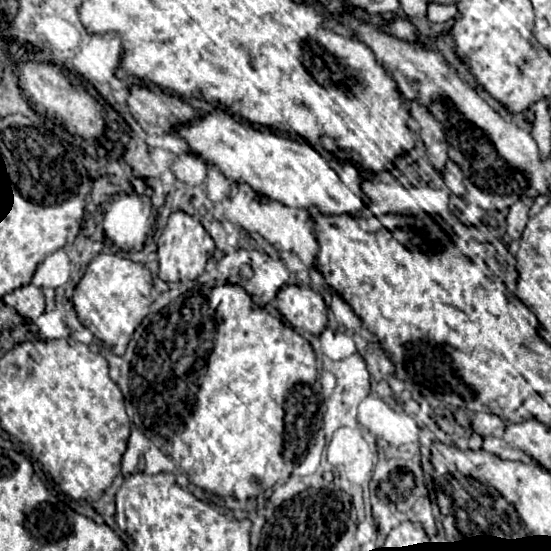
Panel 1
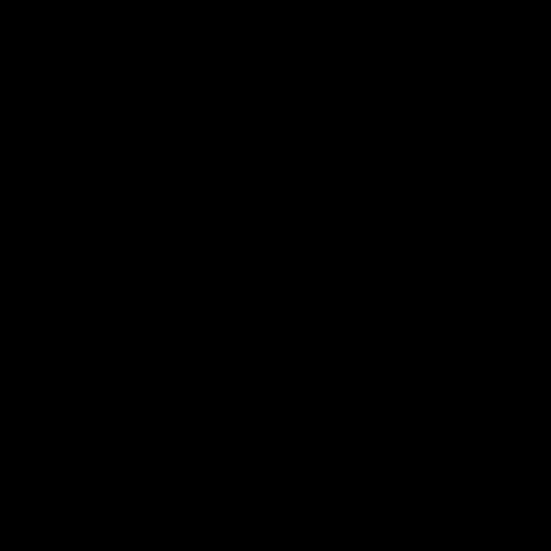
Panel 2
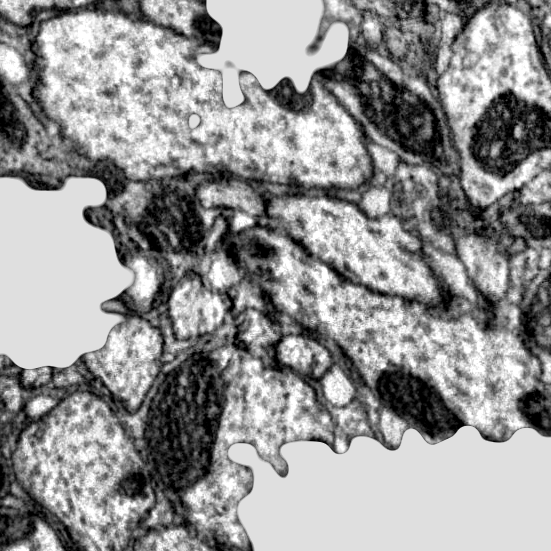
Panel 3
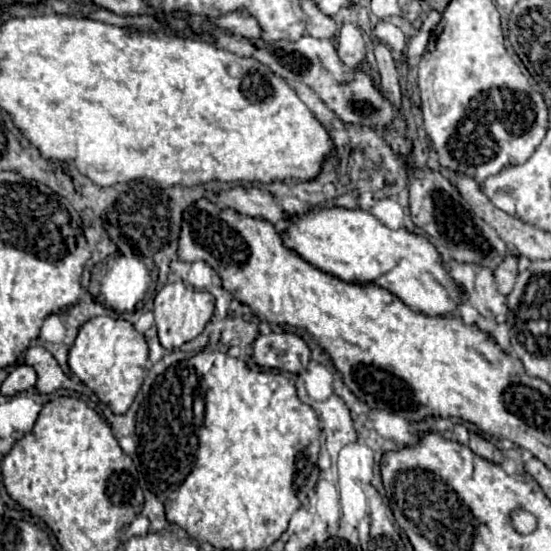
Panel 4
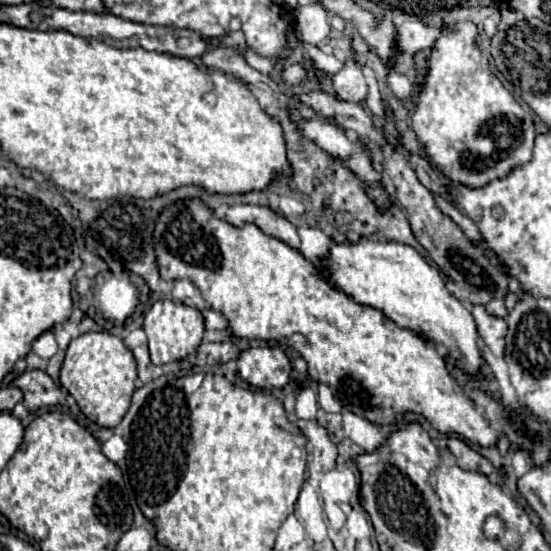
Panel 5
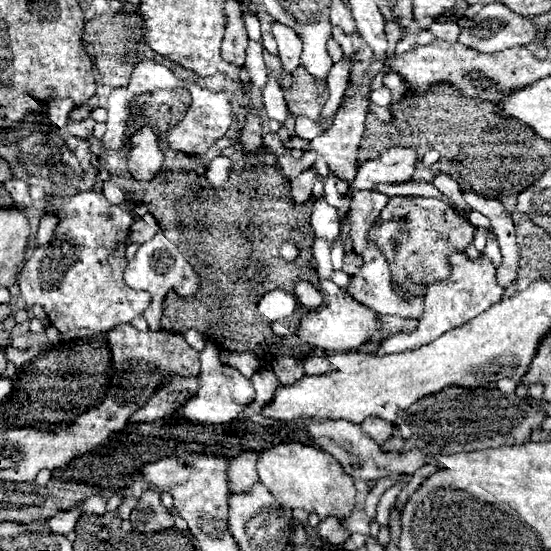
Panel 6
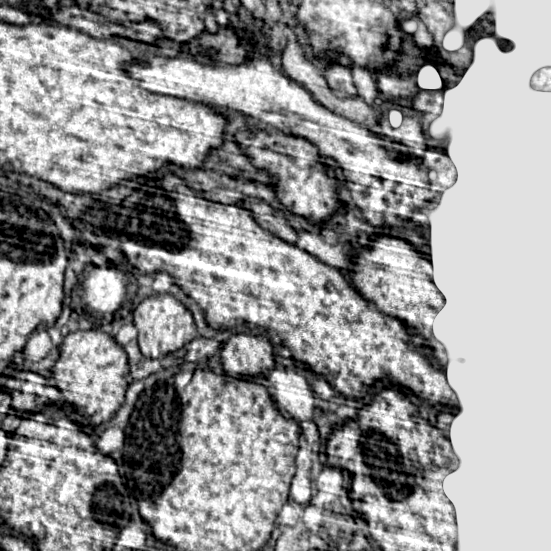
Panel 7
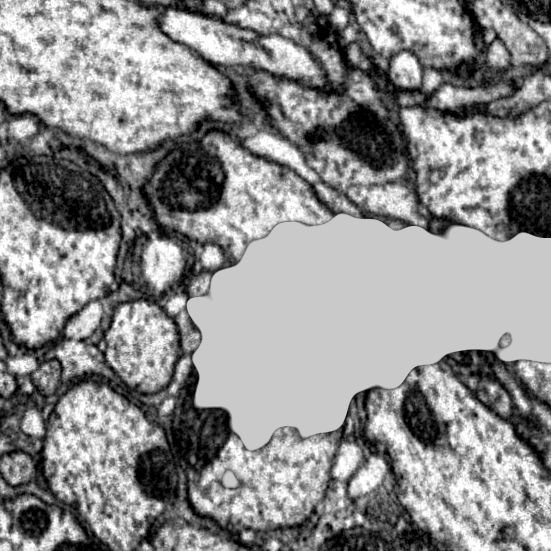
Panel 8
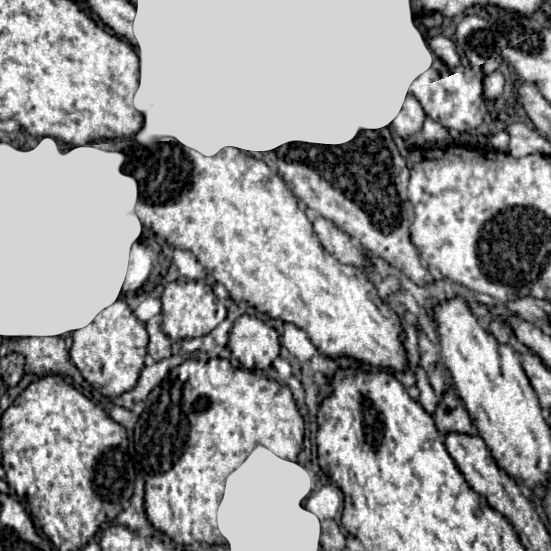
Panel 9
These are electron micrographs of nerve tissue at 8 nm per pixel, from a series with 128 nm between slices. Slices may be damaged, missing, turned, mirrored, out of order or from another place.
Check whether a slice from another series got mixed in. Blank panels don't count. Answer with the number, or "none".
6

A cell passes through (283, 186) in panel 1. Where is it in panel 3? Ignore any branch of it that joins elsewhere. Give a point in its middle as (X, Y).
(376, 252)

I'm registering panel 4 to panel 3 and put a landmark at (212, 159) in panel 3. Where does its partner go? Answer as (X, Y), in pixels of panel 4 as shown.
(192, 161)

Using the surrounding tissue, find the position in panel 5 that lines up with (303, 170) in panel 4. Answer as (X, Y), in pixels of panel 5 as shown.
(295, 190)

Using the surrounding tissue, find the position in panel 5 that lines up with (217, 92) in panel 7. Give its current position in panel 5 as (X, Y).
(236, 99)

